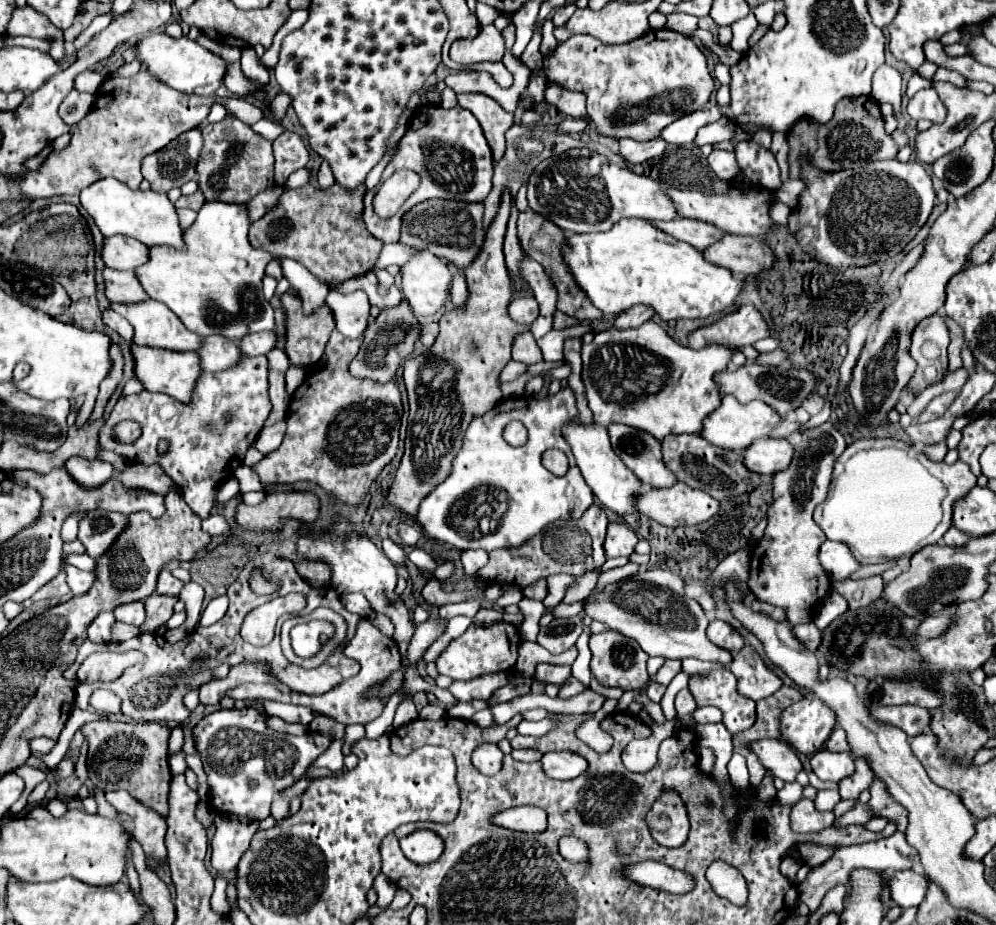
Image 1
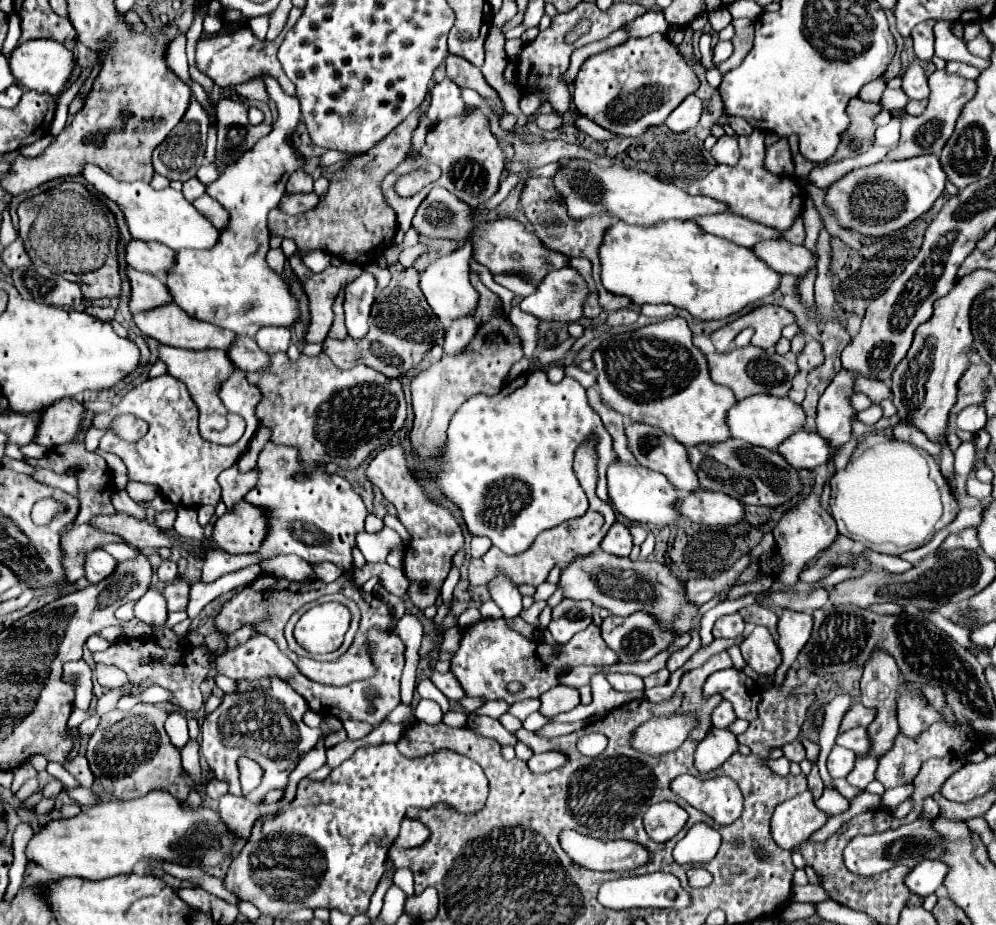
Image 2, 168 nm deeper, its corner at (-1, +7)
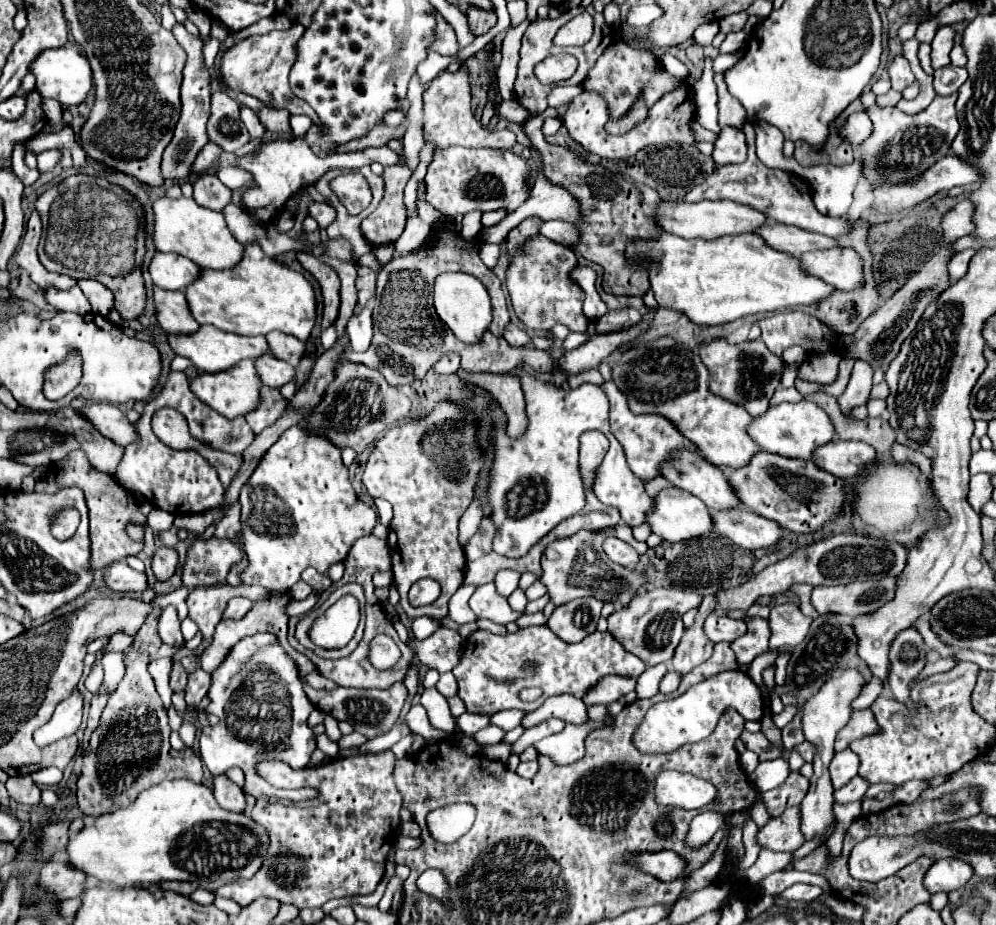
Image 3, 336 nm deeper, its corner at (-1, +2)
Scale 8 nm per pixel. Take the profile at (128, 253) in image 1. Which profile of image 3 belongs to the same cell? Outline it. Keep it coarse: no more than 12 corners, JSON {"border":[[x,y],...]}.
{"border":[[157,253],[149,265],[153,283],[183,291],[201,267],[175,253]]}

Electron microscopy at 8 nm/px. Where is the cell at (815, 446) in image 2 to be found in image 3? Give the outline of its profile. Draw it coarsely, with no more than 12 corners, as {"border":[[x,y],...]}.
{"border":[[831,441],[813,461],[841,479],[853,479],[875,461],[867,443]]}

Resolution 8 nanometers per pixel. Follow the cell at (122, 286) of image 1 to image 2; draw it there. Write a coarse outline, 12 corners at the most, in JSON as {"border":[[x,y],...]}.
{"border":[[125,268],[131,282],[131,312],[171,302],[153,274]]}

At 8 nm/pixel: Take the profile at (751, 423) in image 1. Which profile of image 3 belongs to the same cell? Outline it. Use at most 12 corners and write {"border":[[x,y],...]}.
{"border":[[781,403],[753,419],[763,451],[813,459],[835,427],[819,405]]}

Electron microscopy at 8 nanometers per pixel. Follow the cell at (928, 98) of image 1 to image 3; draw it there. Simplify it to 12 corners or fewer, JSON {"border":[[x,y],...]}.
{"border":[[897,55],[889,67],[891,87],[903,91],[915,81],[909,61]]}

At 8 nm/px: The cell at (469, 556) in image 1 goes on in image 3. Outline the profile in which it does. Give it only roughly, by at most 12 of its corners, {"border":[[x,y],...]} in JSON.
{"border":[[491,515],[481,519],[477,533],[465,545],[469,561],[493,551],[497,525]]}

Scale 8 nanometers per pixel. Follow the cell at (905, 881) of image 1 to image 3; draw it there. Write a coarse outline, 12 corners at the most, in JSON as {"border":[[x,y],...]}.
{"border":[[959,857],[931,865],[923,885],[929,893],[965,887],[973,867]]}

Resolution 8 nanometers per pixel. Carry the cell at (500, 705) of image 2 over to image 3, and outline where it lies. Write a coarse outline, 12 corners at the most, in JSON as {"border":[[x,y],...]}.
{"border":[[475,713],[457,717],[461,733],[473,737],[489,725],[489,717],[475,717]]}

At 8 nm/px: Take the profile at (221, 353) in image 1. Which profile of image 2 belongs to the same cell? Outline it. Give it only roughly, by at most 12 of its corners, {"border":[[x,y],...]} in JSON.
{"border":[[235,336],[227,356],[235,368],[255,372],[267,354],[249,336]]}

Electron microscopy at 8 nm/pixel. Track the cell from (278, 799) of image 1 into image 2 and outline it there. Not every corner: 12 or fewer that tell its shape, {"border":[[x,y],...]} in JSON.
{"border":[[225,794],[219,816],[237,840],[247,840],[255,820],[279,804],[251,804]]}

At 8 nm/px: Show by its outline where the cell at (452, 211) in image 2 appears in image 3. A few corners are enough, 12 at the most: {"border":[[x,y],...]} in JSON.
{"border":[[543,235],[507,267],[513,311],[533,331],[587,333],[575,251]]}

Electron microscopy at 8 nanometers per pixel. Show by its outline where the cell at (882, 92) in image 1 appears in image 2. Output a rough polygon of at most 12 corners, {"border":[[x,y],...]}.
{"border":[[899,116],[877,128],[875,146],[893,146],[899,140]]}

